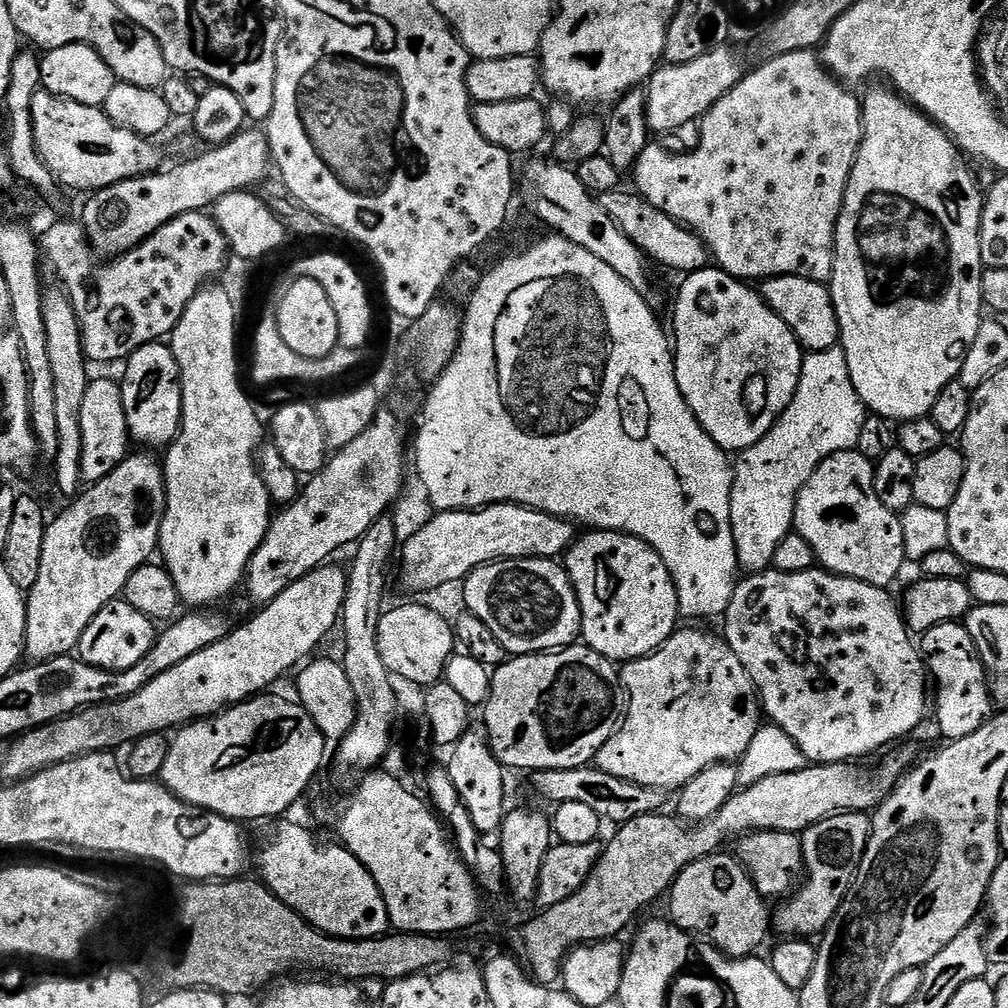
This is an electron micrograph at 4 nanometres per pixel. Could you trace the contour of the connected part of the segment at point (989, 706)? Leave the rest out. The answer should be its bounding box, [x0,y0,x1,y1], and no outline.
[922,622,994,742]

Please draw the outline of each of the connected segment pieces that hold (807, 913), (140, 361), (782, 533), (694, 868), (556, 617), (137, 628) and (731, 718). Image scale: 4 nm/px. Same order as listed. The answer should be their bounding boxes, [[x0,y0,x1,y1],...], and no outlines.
[[774,812,872,938],[120,343,182,450],[730,346,866,574],[667,855,770,958],[463,559,581,656],[78,598,158,672],[594,627,762,790]]

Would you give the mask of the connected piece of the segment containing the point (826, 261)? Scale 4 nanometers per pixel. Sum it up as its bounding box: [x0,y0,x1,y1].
[634,51,864,284]

